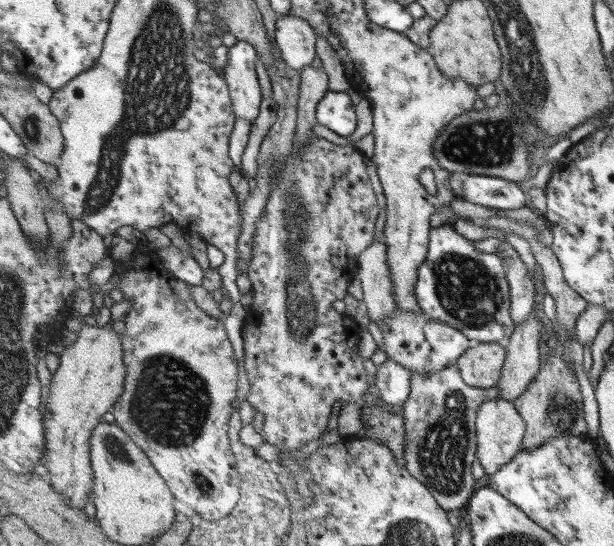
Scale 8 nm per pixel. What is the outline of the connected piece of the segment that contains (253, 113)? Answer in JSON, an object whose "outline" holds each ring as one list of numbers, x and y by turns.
{"outline":[[241,40,228,48,224,78,230,87,235,115,249,121,251,127,259,118,263,98,257,77,257,49]]}

